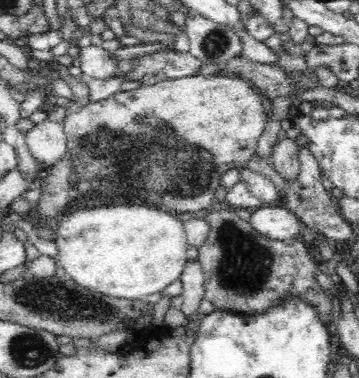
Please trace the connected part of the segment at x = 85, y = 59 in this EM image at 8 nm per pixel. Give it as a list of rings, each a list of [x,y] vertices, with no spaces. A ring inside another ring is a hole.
[[[82,42],[73,53],[80,58],[81,70],[87,79],[106,80],[115,76],[118,61],[108,50]]]

